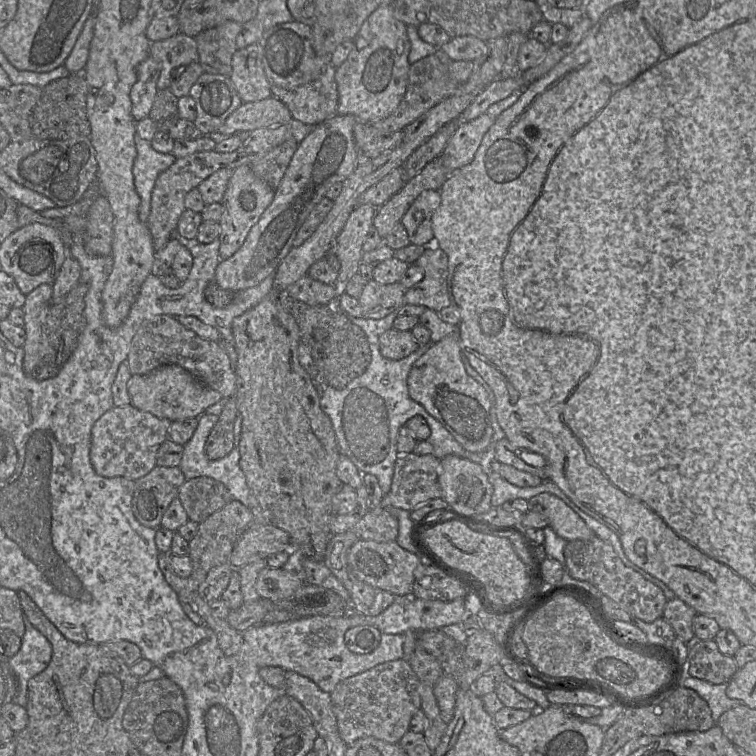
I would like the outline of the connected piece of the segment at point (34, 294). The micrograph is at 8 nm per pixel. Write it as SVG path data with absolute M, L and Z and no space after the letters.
M52 284L39 285L26 296L22 307L26 333L22 369L28 377L38 362L42 326L52 303L52 295Z

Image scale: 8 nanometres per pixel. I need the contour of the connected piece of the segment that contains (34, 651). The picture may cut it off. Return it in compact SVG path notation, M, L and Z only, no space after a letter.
M24 615L25 633L20 650L11 658L9 665L17 682L17 694L14 703L25 707L27 704L28 681L41 673L50 663L52 647Z

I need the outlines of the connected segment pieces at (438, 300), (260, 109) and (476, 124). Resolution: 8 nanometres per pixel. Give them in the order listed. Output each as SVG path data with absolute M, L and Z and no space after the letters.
M429 245L415 263L424 271L424 278L405 290L404 304L422 305L440 311L451 305L447 290L448 256L438 246Z
M274 96L254 102L242 102L216 133L221 136L245 134L260 128L277 126L292 118L288 108Z
M485 112L458 125L455 133L438 157L449 172L453 173L473 160L485 133L493 125L495 118Z

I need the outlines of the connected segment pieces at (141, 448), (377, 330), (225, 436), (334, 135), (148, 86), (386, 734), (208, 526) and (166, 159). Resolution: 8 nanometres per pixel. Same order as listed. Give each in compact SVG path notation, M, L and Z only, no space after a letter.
M130 403L112 407L91 429L89 457L94 472L105 478L124 477L132 481L145 476L156 466L157 451L168 439L171 422L141 411Z
M392 312L382 319L349 317L349 319L355 325L359 326L367 336L371 350L371 363L363 375L354 379L344 389L337 390L325 387L324 393L320 398L321 409L330 418L335 431L340 455L344 455L350 459L362 474L374 475L378 479L382 492L387 494L391 488L395 462L400 456L397 450L398 432L401 427L406 425L406 422L409 419L415 416L422 416L431 430L428 441L433 446L433 455L435 457L441 460L448 455L455 455L468 459L479 464L483 471L489 476L493 486L493 494L491 497L492 507L501 507L504 502L511 499L522 498L529 500L540 493L551 493L561 499L568 507L578 514L596 536L609 542L627 567L633 569L645 579L658 586L663 591L667 600L676 598L674 592L665 583L647 573L627 558L618 536L611 529L576 506L555 483L549 480L543 480L540 485L535 487L518 487L492 472L496 445L505 437L505 434L497 422L495 400L490 387L488 396L491 398L490 420L493 435L490 444L482 452L466 451L453 439L451 434L438 420L432 417L421 404L410 398L407 384L408 374L414 362L416 362L433 345L433 343L429 341L427 344L419 345L419 348L416 351L401 360L390 360L383 357L379 349L379 338L384 332L393 328L394 320L398 316L399 315L396 312Z
M229 398L205 443L205 453L210 460L220 459L234 448L233 428L237 417L236 401Z
M351 115L328 118L313 127L298 144L272 203L249 231L243 245L229 258L221 259L215 270L215 283L222 289L242 291L251 288L274 273L280 262L294 247L296 235L312 210L335 183L342 183L360 163L353 135L358 120Z
M149 56L137 67L137 81L132 86L130 98L131 113L135 121L149 117L157 89L160 74L159 64Z
M406 659L381 663L346 678L335 686L330 696L339 734L347 746L366 737L399 743L410 730L413 715L421 709L419 679Z
M236 500L227 503L223 508L199 523L196 535L189 541L188 556L193 567L192 574L189 577L181 578L176 575L170 565L170 555L172 553L162 553L159 551L158 566L166 582L178 596L191 596L197 593L199 586L212 568L229 564L230 556L239 537L254 522L254 514L247 506Z
M135 134L137 156L133 164L135 189L140 197L139 218L146 223L150 214L152 190L157 177L174 162L173 154L163 154L155 151L149 141Z

